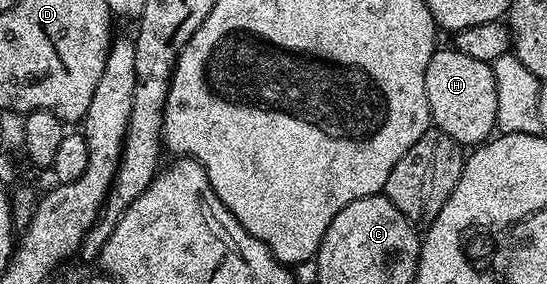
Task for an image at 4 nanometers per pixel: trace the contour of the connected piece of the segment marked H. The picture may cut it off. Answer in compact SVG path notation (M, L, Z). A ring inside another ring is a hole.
M452 46L439 47L428 62L424 86L433 127L463 146L477 146L491 139L496 128L496 78L491 65L468 58Z

